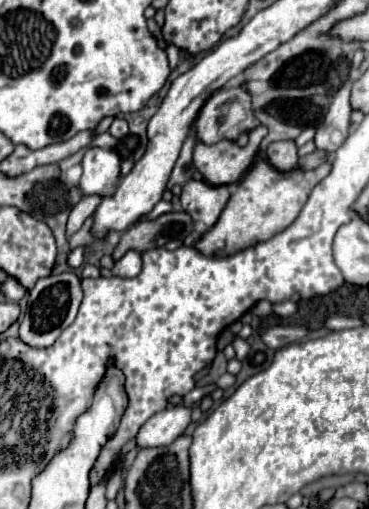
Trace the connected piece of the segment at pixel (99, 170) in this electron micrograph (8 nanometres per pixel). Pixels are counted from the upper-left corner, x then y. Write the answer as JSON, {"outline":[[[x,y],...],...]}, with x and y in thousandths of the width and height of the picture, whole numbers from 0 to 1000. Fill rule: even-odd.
{"outline":[[[244,289],[228,301],[222,332],[228,340],[211,367],[228,383],[266,379],[276,387],[293,387],[309,379],[325,340],[325,308],[309,297]]]}

